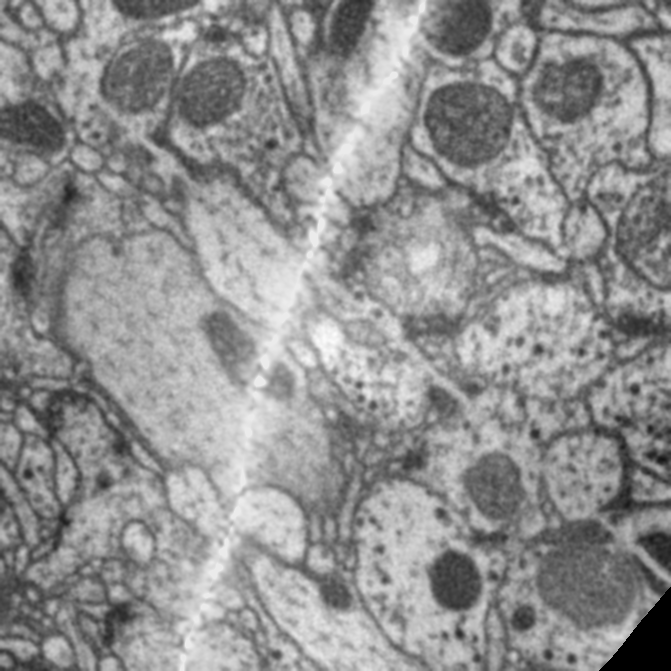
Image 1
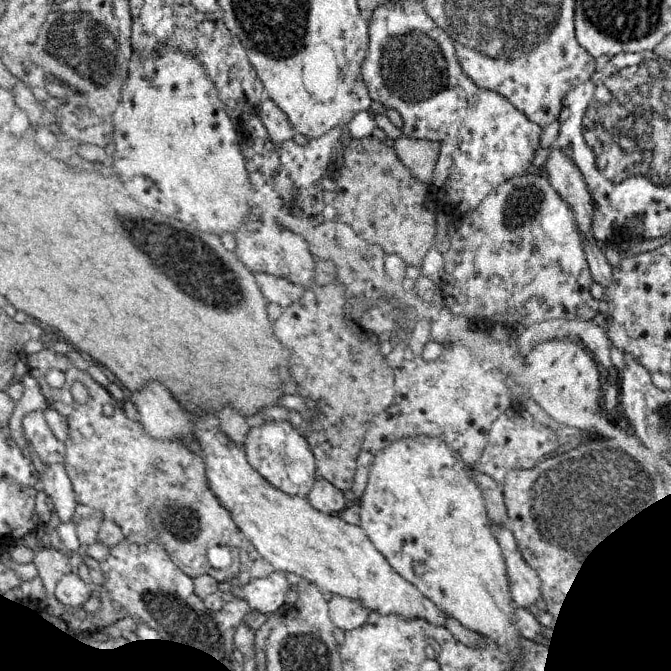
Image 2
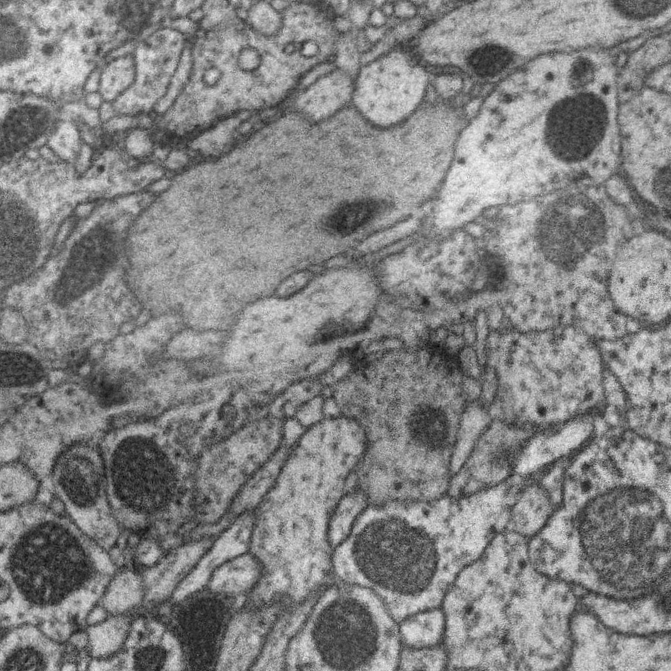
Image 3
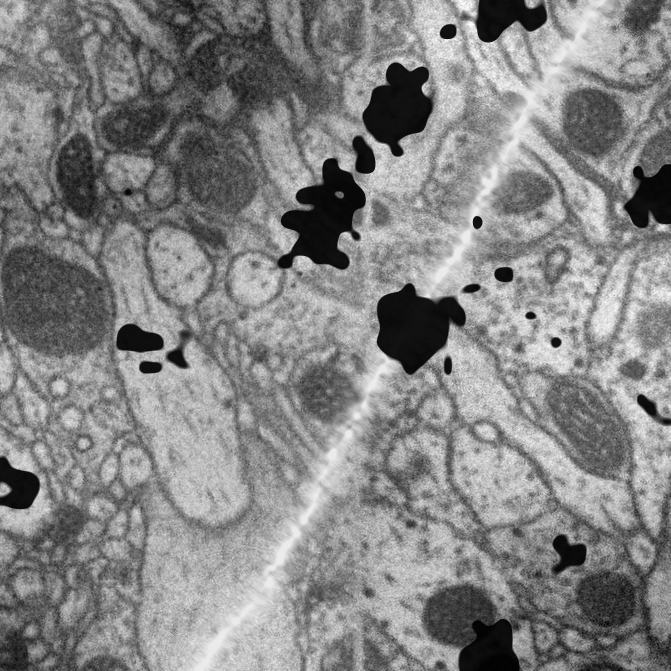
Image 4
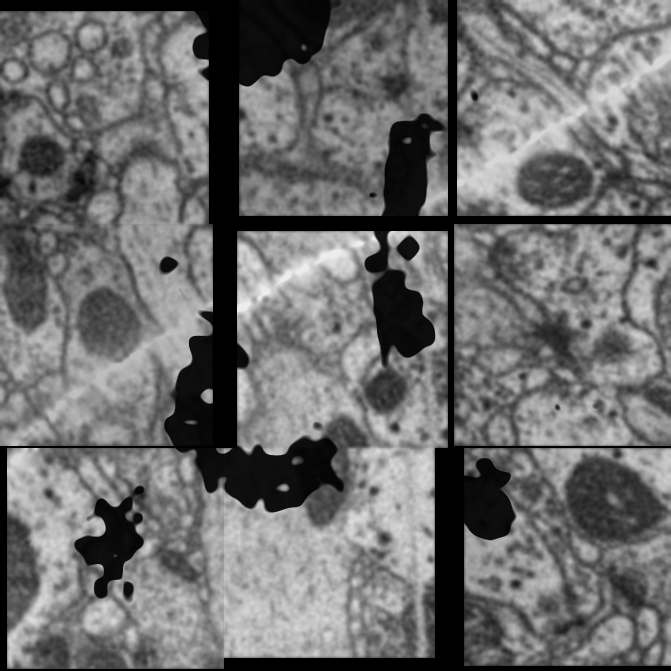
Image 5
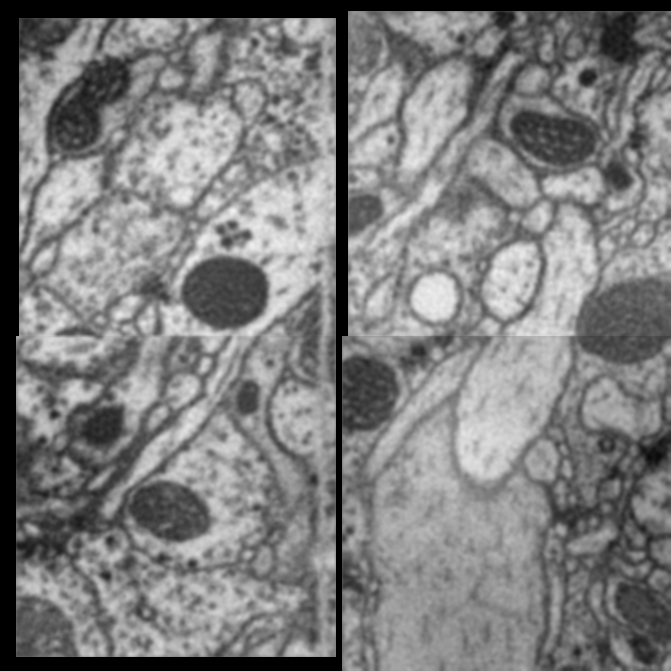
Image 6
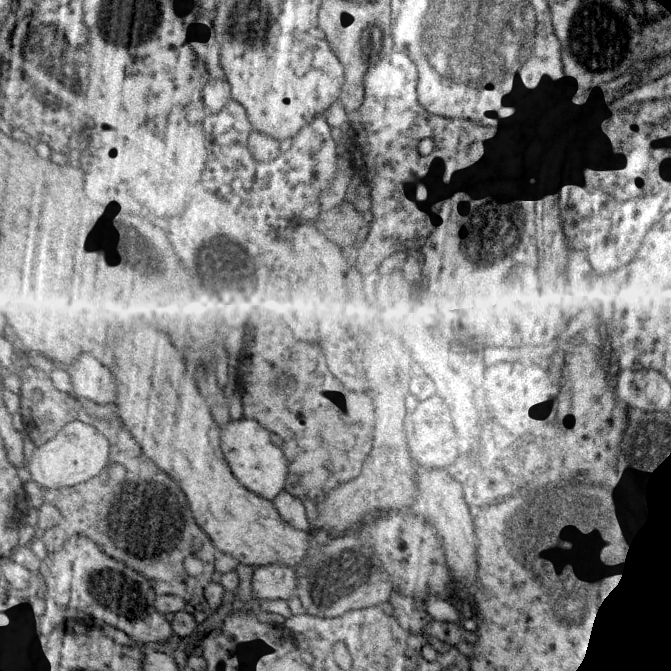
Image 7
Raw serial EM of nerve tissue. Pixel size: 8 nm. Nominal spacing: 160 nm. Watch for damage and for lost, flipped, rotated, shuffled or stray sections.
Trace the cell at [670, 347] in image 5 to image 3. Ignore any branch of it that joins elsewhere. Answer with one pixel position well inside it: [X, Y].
[502, 618]

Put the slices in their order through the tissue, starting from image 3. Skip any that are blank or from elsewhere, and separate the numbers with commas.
3, 1, 2, 5, 7, 6, 4

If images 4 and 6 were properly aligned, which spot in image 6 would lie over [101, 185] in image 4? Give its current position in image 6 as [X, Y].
[586, 202]

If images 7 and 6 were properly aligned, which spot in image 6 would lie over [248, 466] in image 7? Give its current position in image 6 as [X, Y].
[524, 276]

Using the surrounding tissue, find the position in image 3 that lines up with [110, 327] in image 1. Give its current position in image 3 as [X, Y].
[155, 230]

